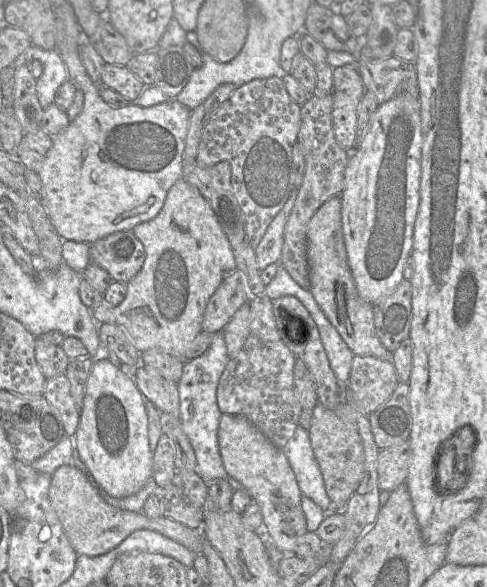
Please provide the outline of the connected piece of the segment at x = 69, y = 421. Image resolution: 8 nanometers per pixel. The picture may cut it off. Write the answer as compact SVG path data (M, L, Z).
M65 373L46 380L44 397L59 411L65 435L73 437L79 426L80 411L71 395L71 385Z

